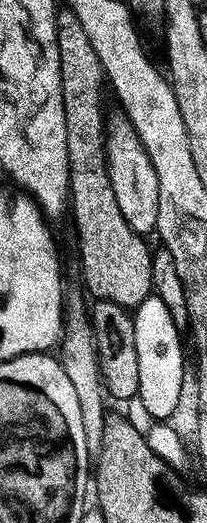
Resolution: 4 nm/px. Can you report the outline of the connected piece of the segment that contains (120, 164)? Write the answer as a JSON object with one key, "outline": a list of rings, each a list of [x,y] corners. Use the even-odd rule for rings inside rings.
{"outline":[[[120,111],[110,112],[105,123],[105,158],[111,187],[119,202],[119,212],[127,219],[127,227],[142,235],[152,234],[159,219],[159,175],[151,167],[151,159],[135,127]]]}

